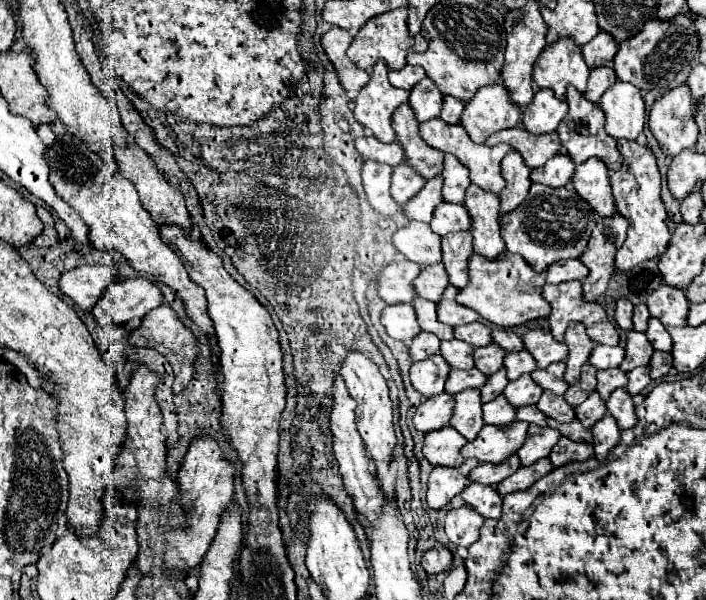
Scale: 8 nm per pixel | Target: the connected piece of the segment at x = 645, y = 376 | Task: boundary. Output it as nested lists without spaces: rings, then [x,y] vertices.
[[[642,365],[642,367],[638,367],[638,369],[632,369],[630,373],[628,373],[628,393],[630,395],[638,395],[638,393],[642,393],[648,385],[650,385],[650,365]]]

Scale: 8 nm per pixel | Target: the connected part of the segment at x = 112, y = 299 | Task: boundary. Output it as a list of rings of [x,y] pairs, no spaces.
[[[134,277],[112,283],[94,305],[92,313],[102,327],[110,327],[138,321],[162,303],[164,297],[158,285],[144,277]]]

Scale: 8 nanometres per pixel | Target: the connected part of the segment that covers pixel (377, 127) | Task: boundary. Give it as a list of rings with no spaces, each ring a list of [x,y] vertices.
[[[378,61],[370,73],[368,85],[358,93],[354,117],[368,127],[382,143],[396,141],[392,127],[392,113],[398,105],[408,101],[408,91],[392,87],[388,81],[388,65]]]

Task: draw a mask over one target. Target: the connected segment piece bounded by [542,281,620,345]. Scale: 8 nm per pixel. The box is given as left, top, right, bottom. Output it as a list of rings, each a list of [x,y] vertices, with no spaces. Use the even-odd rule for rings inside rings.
[[[566,281],[566,283],[558,283],[558,285],[548,283],[542,289],[542,293],[546,295],[546,301],[552,307],[552,313],[550,313],[548,321],[550,321],[550,331],[552,331],[554,339],[564,341],[564,333],[566,333],[568,323],[570,321],[580,321],[580,323],[586,325],[586,331],[588,331],[592,341],[602,343],[602,345],[618,345],[620,343],[618,329],[614,327],[614,323],[610,323],[604,307],[600,303],[588,303],[586,299],[582,299],[582,283],[580,281]]]

